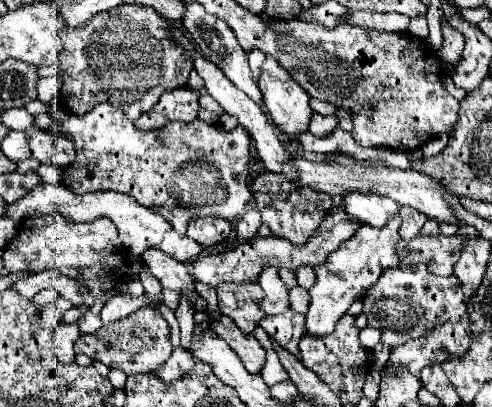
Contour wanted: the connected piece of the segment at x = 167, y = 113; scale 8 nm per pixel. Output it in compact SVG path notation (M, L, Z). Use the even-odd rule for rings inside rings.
M177 88L171 92L165 92L159 102L147 110L145 114L135 120L135 124L141 130L155 130L163 128L169 120L181 120L181 122L193 122L199 112L199 92L191 88Z

